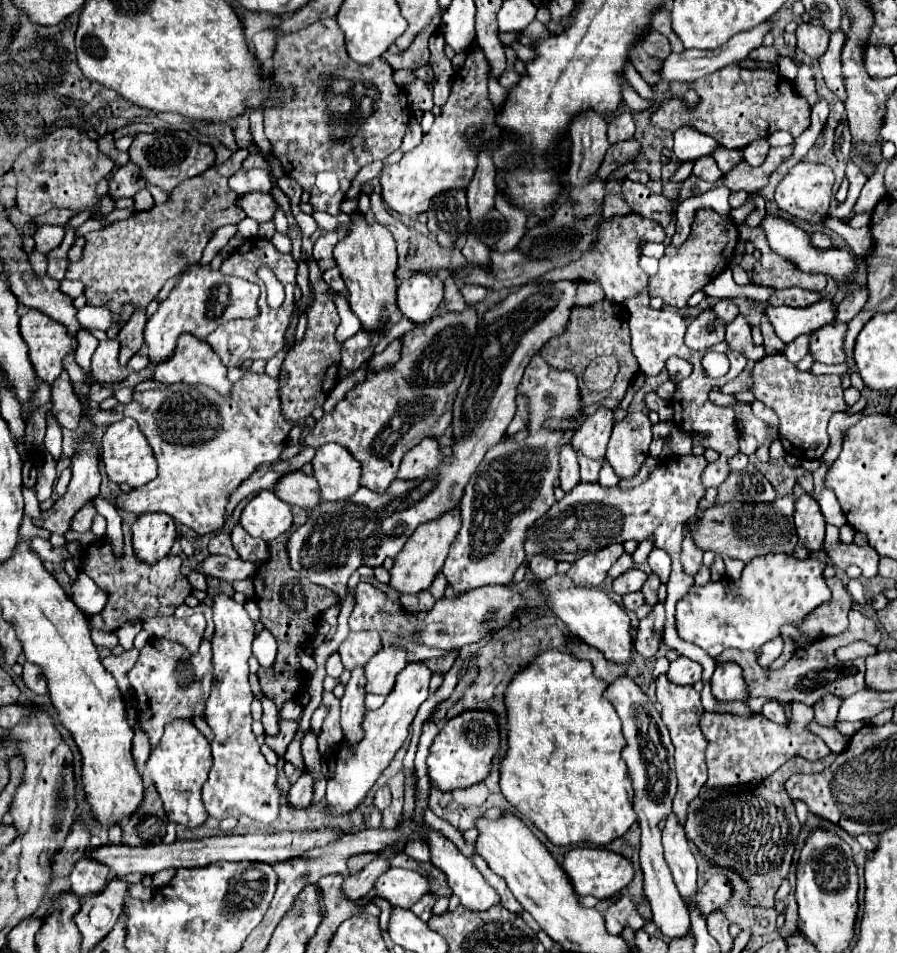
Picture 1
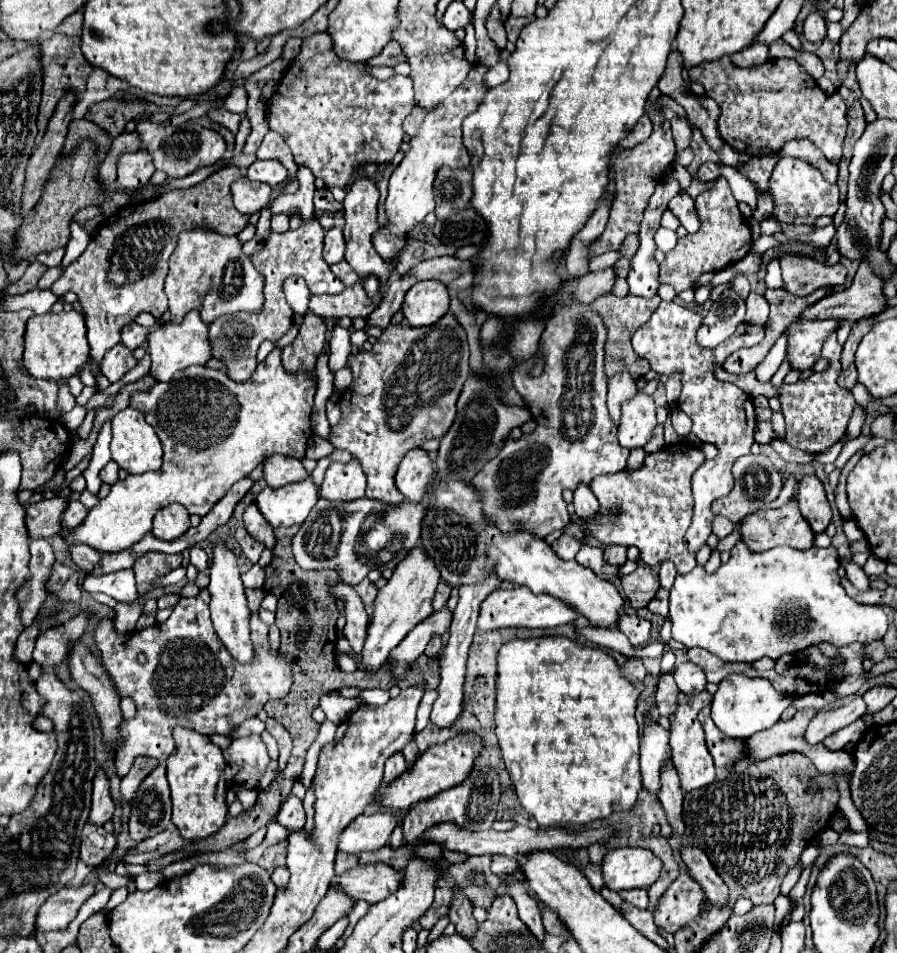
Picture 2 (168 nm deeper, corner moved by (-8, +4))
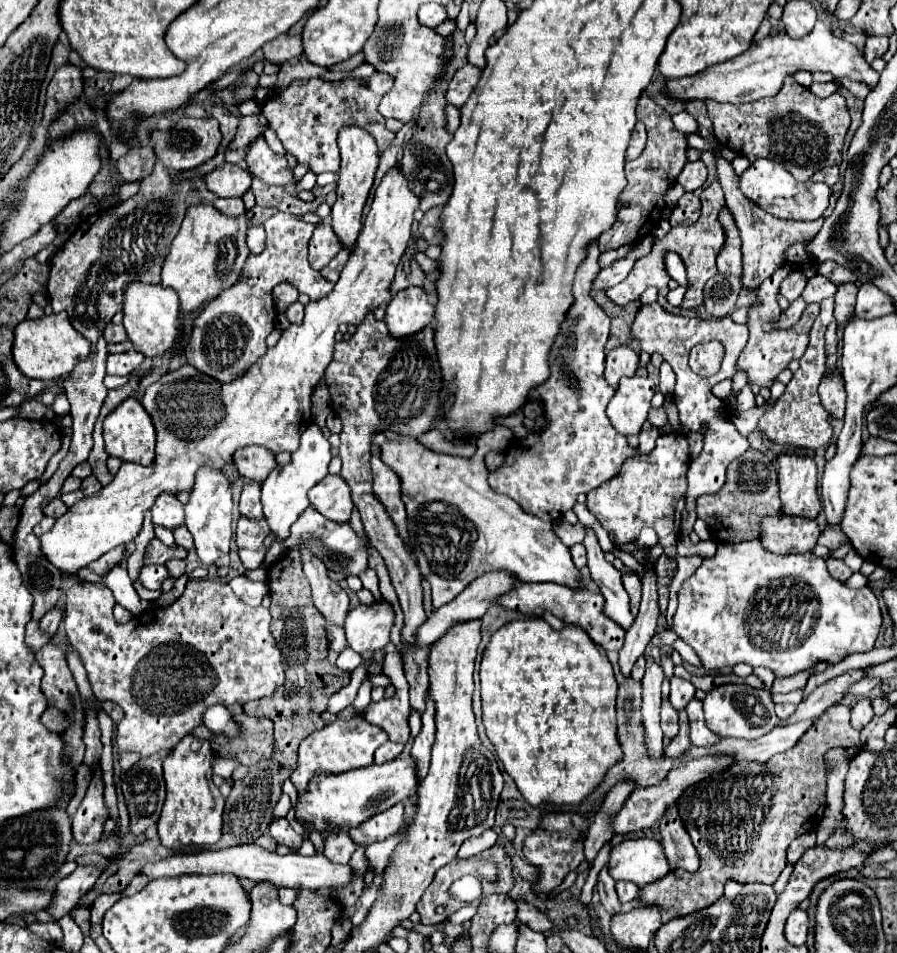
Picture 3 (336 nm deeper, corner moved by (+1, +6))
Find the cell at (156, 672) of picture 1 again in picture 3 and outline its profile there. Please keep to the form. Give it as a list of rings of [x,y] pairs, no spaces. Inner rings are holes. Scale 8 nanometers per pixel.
[[[189,580],[185,592],[169,606],[151,608],[151,642],[145,642],[145,624],[141,620],[117,624],[103,618],[103,584],[77,582],[67,590],[65,600],[65,632],[77,648],[97,700],[119,704],[125,718],[117,724],[115,740],[119,752],[133,750],[141,756],[175,744],[195,726],[201,724],[201,714],[213,704],[247,704],[249,700],[271,696],[283,686],[281,652],[269,630],[271,614],[263,606],[247,606],[241,602],[228,583],[220,580]]]

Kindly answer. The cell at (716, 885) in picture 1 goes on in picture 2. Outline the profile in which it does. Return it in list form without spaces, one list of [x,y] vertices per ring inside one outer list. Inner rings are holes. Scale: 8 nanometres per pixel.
[[[680,872],[680,876],[662,896],[654,912],[654,920],[660,928],[674,934],[686,924],[690,924],[696,916],[700,916],[706,900],[708,898],[704,894],[704,888],[690,874]]]

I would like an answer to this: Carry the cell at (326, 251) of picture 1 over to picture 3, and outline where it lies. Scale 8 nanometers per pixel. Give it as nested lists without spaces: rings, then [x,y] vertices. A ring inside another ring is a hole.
[[[325,220],[323,224],[317,224],[315,232],[309,240],[309,264],[311,264],[311,268],[321,270],[323,266],[327,266],[331,262],[333,256],[339,254],[341,248],[343,248],[343,244],[337,238],[337,234],[333,232],[329,220]]]

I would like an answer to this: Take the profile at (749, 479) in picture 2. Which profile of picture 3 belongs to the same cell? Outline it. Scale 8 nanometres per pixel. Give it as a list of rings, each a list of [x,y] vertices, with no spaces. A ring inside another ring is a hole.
[[[749,448],[743,458],[737,458],[727,468],[727,478],[717,494],[703,494],[697,498],[697,516],[709,524],[711,540],[717,544],[735,544],[743,540],[753,540],[761,532],[761,520],[765,516],[779,516],[781,502],[777,492],[777,472],[771,460],[759,450]]]

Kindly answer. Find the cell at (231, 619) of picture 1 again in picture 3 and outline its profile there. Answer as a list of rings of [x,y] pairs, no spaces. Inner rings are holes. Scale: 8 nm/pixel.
[[[201,466],[195,474],[195,484],[185,506],[185,526],[193,534],[195,550],[203,564],[215,564],[219,556],[229,552],[231,542],[231,518],[233,518],[233,500],[231,500],[231,480],[225,472]]]

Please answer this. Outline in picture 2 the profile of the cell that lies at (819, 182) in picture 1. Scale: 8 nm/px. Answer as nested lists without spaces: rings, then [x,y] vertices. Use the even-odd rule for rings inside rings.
[[[780,156],[780,160],[774,166],[772,178],[770,178],[770,194],[776,200],[774,216],[780,222],[790,222],[790,224],[812,224],[816,218],[838,212],[838,186],[830,184],[818,168],[812,164],[800,160],[800,158],[790,158],[790,156]]]

